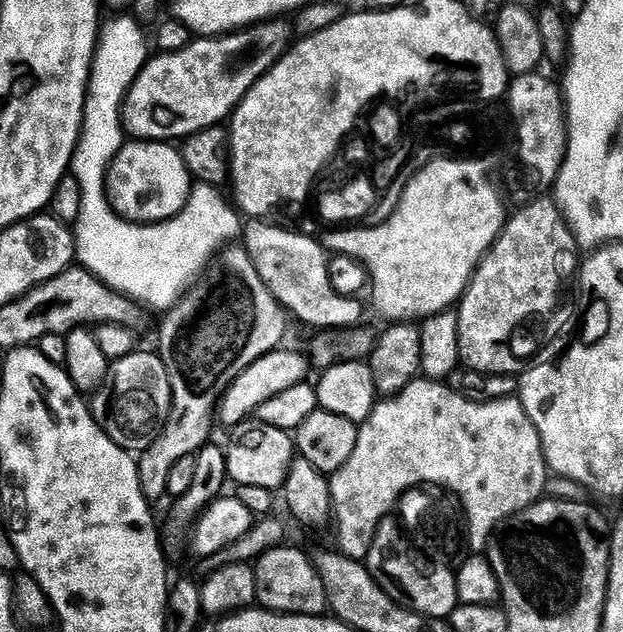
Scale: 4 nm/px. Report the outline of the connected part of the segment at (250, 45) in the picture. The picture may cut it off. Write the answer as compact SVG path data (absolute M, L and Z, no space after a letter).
M269 18L261 23L239 29L222 36L193 39L182 50L156 54L145 64L136 81L124 98L124 130L133 140L162 140L180 142L185 136L203 128L217 127L227 121L242 98L279 62L288 51L292 36L291 29L283 24L283 19Z

